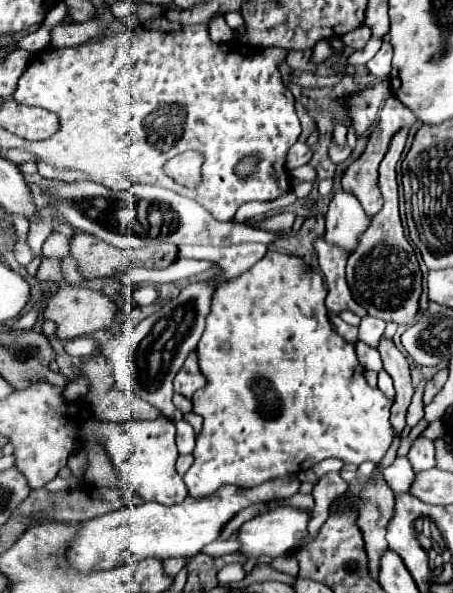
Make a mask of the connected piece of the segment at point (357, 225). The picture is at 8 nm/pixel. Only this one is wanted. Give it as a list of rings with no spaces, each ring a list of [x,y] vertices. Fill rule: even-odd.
[[[338,190],[332,196],[332,202],[326,212],[326,232],[324,240],[332,246],[342,248],[344,252],[354,252],[358,238],[368,228],[370,218],[360,208],[360,202],[350,192]]]

